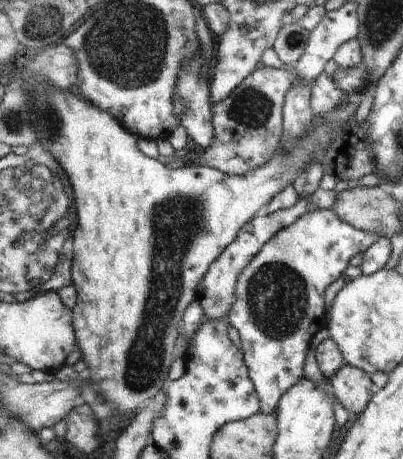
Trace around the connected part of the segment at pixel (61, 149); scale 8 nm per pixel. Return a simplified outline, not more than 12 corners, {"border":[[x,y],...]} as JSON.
{"border":[[28,82],[73,187],[85,377],[127,421],[186,306],[361,96],[246,175],[169,169],[75,90]]}

